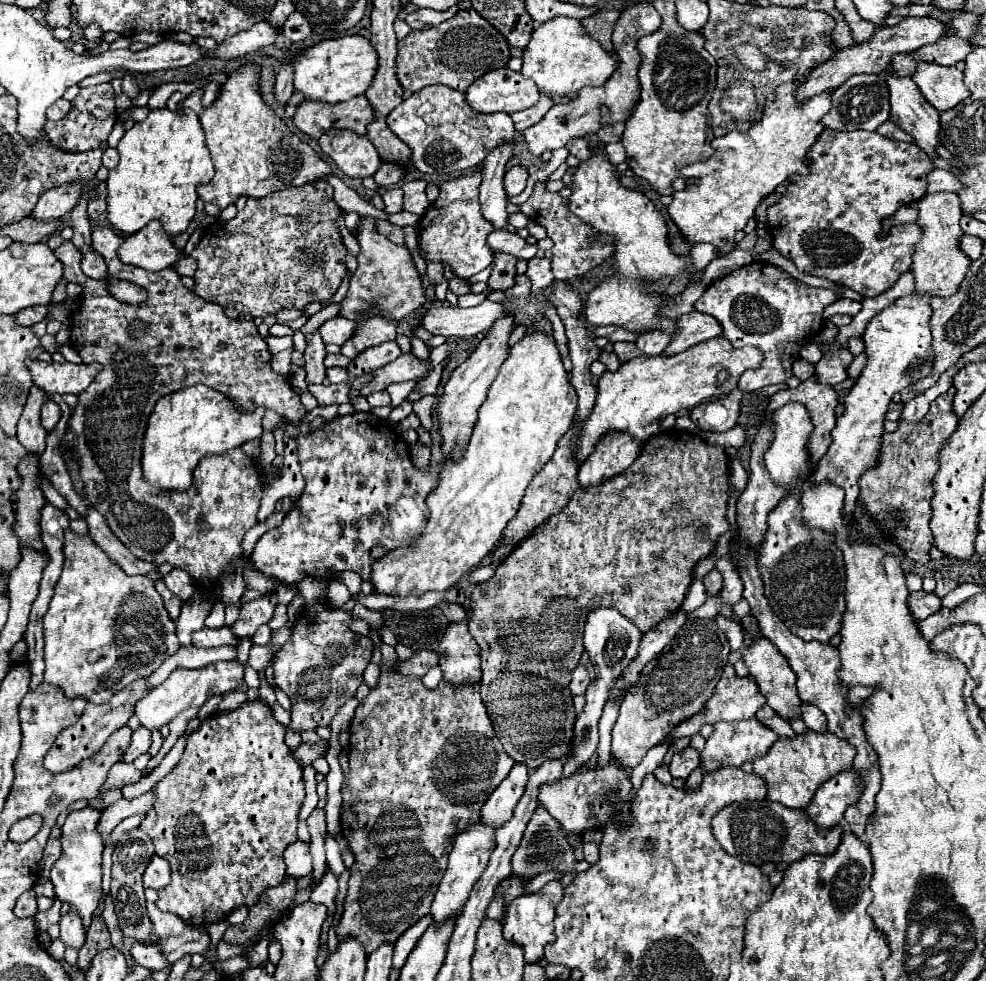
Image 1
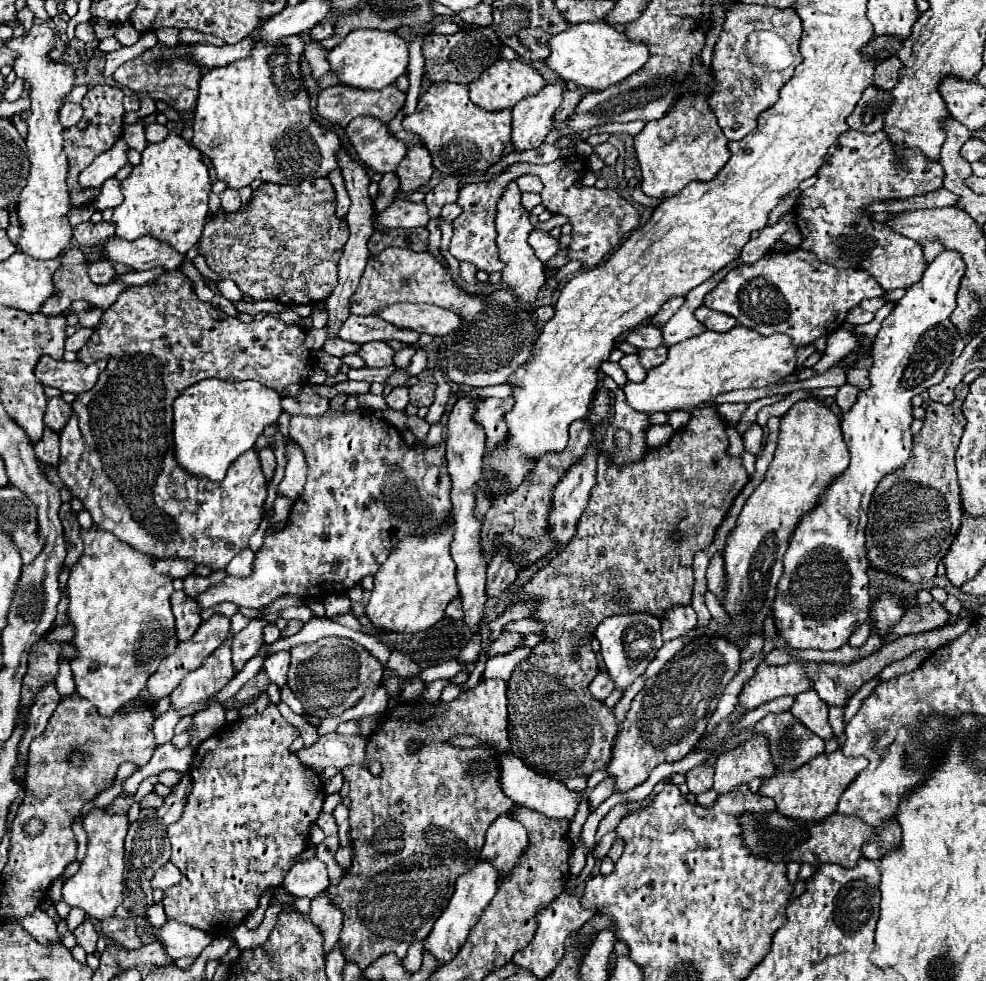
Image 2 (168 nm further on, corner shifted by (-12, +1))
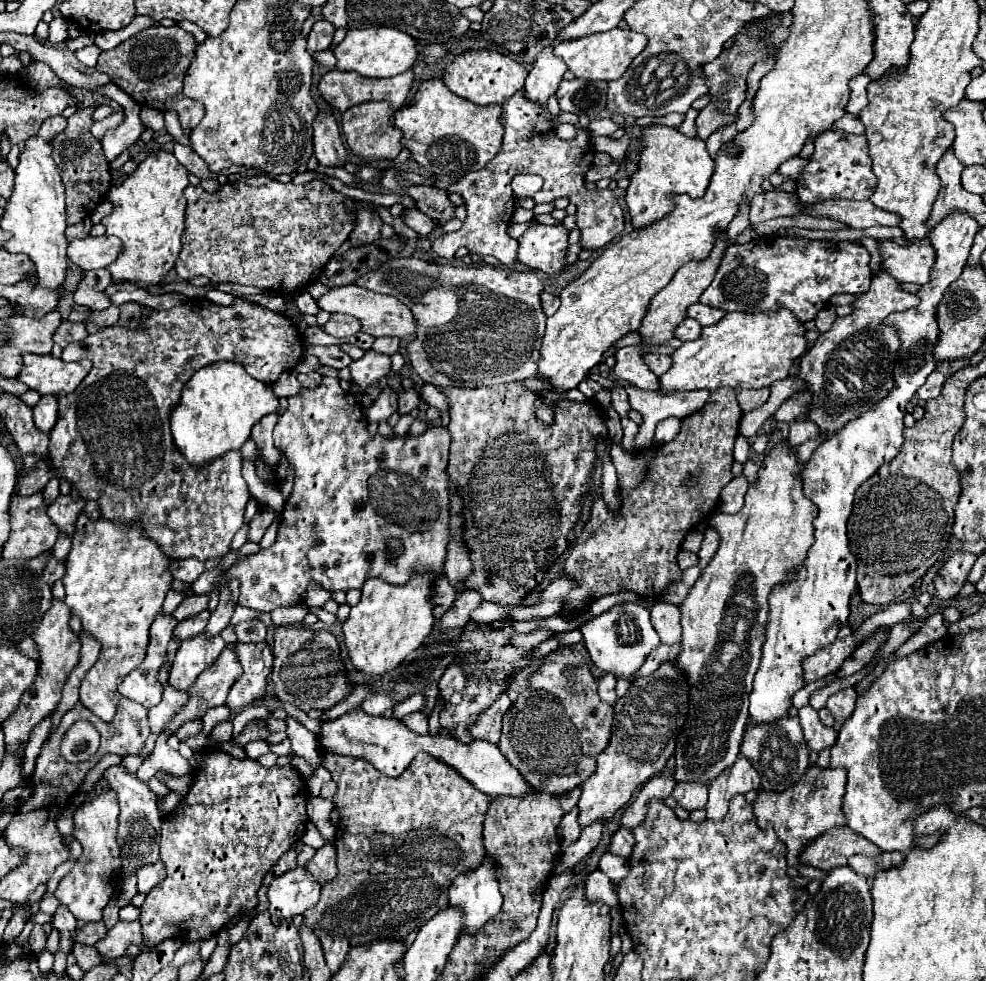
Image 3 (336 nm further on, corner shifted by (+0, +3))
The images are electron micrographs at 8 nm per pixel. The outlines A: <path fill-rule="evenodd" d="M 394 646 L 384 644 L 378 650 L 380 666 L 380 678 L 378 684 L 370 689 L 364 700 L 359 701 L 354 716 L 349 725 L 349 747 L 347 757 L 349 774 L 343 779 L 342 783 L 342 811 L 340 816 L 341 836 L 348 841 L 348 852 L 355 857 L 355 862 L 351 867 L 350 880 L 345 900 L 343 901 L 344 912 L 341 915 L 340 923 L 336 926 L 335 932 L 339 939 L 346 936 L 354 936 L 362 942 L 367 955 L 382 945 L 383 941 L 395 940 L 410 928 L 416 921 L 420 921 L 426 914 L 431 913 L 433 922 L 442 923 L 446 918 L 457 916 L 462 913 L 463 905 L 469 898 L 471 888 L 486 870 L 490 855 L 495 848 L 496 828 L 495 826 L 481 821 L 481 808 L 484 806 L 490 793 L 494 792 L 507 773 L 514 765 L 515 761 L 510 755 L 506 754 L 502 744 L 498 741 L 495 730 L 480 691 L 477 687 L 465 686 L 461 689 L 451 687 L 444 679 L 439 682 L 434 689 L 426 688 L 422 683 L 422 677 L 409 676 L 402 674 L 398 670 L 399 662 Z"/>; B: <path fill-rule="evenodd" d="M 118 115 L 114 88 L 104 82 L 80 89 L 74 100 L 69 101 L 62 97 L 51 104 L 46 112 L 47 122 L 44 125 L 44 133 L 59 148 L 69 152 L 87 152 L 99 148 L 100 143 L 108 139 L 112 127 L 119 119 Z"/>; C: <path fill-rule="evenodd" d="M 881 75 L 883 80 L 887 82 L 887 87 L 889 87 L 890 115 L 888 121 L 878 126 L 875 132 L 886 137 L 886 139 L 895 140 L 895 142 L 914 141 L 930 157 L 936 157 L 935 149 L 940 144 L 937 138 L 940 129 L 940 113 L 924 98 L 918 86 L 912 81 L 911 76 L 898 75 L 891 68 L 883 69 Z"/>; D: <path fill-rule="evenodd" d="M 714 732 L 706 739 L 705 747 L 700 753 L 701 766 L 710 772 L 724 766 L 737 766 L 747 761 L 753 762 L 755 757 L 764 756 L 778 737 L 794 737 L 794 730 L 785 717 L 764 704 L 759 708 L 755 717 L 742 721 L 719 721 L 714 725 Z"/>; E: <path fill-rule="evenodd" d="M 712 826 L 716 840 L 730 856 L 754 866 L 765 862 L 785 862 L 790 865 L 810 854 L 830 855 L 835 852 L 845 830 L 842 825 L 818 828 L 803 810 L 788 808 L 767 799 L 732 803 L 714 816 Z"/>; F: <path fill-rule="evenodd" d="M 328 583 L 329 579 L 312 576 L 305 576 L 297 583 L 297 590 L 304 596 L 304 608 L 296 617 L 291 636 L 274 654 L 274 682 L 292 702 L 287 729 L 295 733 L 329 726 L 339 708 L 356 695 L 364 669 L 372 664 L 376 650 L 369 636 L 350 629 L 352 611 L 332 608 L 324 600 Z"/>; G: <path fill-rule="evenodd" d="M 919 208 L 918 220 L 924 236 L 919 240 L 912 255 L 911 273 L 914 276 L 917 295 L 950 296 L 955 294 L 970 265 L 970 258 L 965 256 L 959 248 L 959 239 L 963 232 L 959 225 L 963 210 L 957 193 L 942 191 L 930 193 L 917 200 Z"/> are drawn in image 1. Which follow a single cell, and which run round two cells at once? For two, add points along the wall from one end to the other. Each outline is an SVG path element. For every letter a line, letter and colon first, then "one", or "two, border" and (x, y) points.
A: two, border (480, 821), (470, 823), (453, 838), (443, 875), (430, 904), (431, 912)
B: two, border (71, 101), (65, 115), (59, 119), (47, 120)
C: two, border (889, 118), (901, 129), (913, 140)
D: two, border (755, 717), (767, 725), (778, 736)
E: one
F: one
G: one

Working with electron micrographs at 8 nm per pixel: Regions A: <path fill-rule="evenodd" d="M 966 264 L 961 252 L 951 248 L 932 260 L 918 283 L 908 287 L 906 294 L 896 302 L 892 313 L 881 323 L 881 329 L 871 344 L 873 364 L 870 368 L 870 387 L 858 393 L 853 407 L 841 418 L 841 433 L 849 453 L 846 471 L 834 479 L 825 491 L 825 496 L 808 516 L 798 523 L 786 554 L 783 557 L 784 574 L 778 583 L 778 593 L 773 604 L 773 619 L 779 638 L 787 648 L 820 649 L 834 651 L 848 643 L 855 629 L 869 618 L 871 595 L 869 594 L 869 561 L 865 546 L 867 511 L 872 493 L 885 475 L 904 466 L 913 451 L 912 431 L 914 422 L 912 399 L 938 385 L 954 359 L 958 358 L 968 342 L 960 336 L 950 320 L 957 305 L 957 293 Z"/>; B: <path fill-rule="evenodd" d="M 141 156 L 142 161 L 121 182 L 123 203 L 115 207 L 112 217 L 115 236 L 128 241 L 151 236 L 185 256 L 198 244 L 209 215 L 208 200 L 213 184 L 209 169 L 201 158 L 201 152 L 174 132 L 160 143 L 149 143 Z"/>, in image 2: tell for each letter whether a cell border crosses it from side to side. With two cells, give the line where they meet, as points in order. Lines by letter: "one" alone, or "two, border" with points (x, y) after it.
A: one
B: one

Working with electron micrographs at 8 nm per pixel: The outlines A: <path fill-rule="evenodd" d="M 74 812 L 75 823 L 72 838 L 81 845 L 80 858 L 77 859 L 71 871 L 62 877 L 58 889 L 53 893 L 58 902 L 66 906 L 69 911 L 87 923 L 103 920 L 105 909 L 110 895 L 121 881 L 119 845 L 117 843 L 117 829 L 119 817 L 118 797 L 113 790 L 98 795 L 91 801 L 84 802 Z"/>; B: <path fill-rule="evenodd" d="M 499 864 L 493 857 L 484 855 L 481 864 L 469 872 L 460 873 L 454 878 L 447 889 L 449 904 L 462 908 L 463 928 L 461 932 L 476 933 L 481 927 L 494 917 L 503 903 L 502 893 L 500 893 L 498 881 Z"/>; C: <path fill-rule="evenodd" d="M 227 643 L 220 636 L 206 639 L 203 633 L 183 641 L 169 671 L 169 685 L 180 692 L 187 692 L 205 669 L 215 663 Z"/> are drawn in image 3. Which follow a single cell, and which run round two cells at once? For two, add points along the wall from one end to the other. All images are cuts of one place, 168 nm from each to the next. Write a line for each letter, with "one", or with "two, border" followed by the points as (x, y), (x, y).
A: one
B: one
C: one

